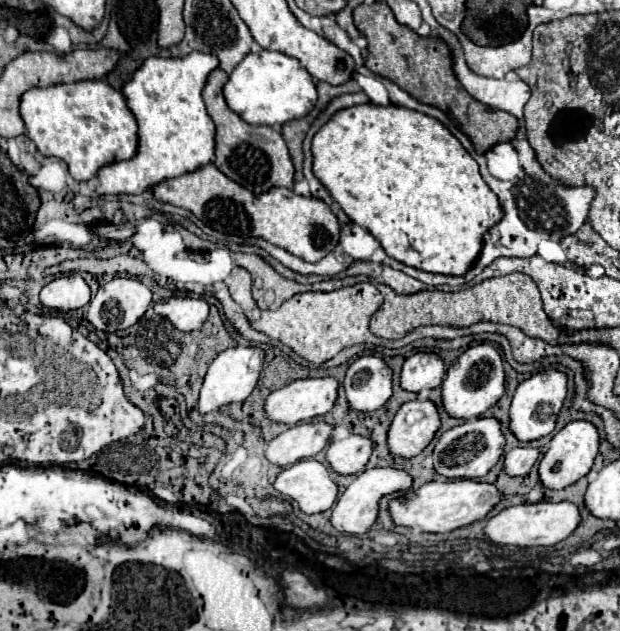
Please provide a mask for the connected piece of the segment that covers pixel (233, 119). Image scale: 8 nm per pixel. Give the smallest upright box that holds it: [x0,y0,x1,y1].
[202,68,294,194]

